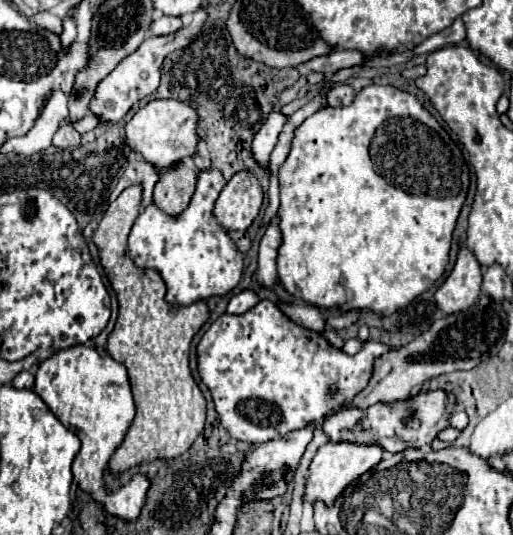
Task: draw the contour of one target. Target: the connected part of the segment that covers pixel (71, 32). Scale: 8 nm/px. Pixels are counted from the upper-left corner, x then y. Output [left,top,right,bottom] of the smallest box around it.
[61,18,77,46]

